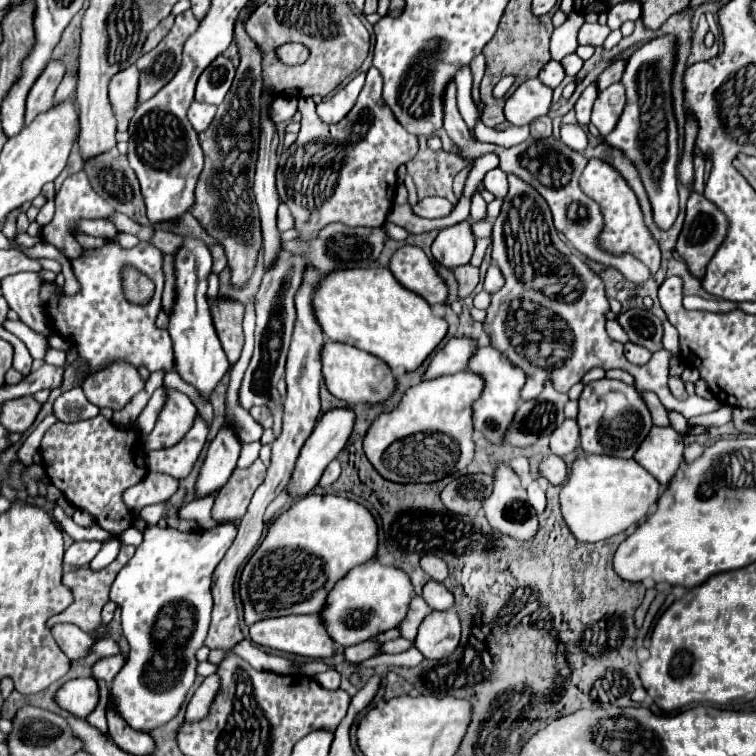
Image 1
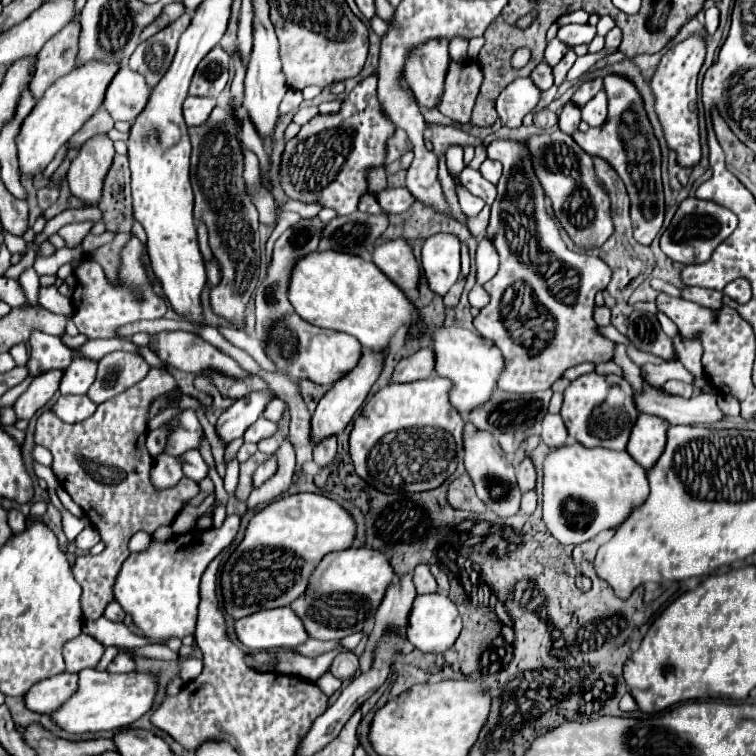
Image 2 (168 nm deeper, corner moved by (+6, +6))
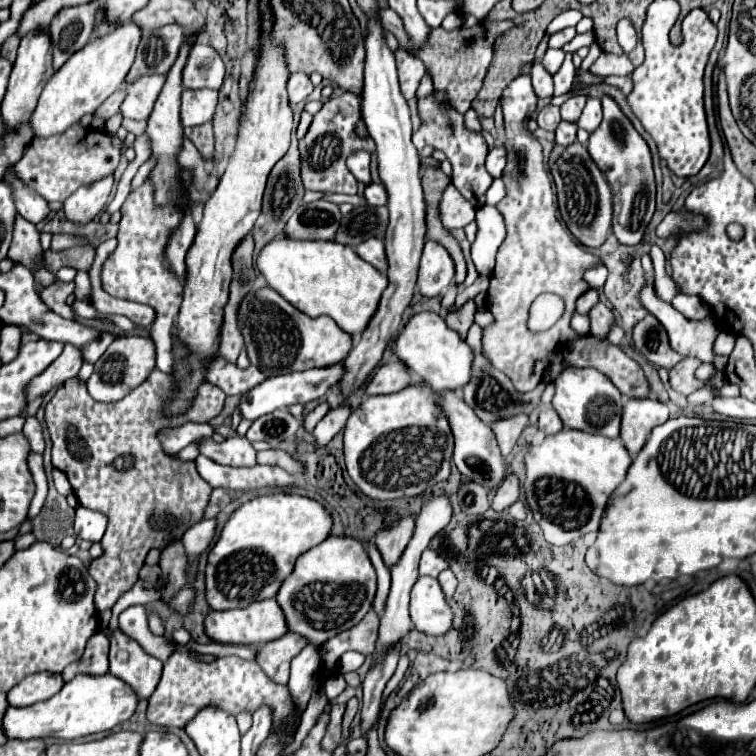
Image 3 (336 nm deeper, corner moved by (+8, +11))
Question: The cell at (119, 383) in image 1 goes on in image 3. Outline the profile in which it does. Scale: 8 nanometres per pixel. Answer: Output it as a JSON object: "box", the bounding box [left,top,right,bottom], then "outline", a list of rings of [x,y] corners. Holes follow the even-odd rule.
{"box":[87,335,155,403],"outline":[[[125,335],[119,341],[113,341],[103,357],[95,363],[93,375],[87,379],[89,395],[101,403],[113,403],[129,395],[137,385],[141,385],[149,373],[155,369],[155,343],[151,337],[143,335]]]}

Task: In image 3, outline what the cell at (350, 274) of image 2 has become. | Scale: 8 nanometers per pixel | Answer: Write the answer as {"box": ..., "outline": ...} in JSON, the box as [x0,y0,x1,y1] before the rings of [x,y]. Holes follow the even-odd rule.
{"box":[257,233,387,335],"outline":[[[279,233],[261,249],[257,269],[271,289],[291,305],[299,307],[305,315],[327,315],[351,335],[357,335],[367,327],[367,321],[373,317],[379,297],[387,287],[387,275],[379,273],[373,265],[367,265],[367,261],[363,261],[349,245],[337,241],[293,239],[285,233]]]}

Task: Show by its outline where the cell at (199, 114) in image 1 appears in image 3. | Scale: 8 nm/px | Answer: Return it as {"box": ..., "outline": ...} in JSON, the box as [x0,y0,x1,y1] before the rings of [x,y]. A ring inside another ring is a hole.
{"box":[181,89,217,127],"outline":[[[183,89],[181,93],[181,125],[195,127],[211,121],[217,105],[215,89]]]}

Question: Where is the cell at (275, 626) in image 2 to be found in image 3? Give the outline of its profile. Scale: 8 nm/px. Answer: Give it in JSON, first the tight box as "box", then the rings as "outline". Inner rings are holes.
{"box":[205,599,287,645],"outline":[[[275,599],[255,601],[243,609],[227,609],[227,611],[209,611],[205,617],[205,635],[217,643],[227,645],[261,645],[273,641],[275,637],[283,637],[287,633],[287,623],[283,623],[283,611],[275,605]]]}

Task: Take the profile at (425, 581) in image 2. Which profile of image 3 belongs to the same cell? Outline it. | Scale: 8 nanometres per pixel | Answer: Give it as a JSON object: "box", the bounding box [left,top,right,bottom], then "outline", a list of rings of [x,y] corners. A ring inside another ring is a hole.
{"box":[419,549,449,577],"outline":[[[427,549],[421,557],[421,563],[419,563],[419,575],[429,575],[429,577],[437,577],[441,571],[449,569],[449,563],[435,551]]]}

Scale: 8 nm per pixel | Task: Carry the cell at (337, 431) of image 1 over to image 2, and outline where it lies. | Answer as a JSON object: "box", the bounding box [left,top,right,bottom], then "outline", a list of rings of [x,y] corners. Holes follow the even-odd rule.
{"box":[311,352,385,444],"outline":[[[365,352],[363,358],[361,358],[361,362],[357,364],[357,370],[351,370],[351,374],[347,374],[347,378],[341,378],[339,382],[335,382],[331,386],[331,390],[319,400],[317,410],[313,412],[313,418],[311,418],[311,442],[313,444],[319,444],[321,440],[337,436],[337,434],[341,434],[345,430],[345,426],[353,420],[355,412],[365,402],[365,398],[367,398],[373,382],[377,380],[377,376],[381,372],[381,366],[383,366],[383,358],[385,358],[385,354],[379,354],[375,358],[373,354]]]}

